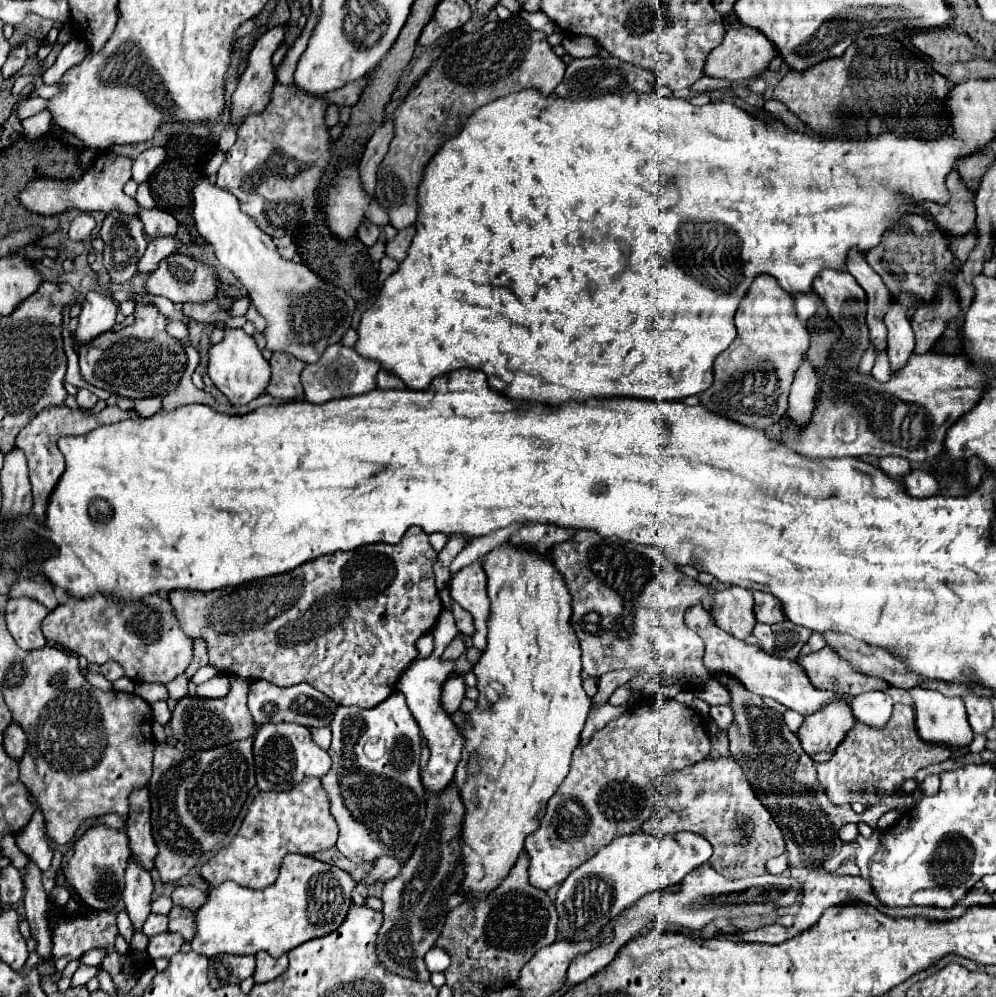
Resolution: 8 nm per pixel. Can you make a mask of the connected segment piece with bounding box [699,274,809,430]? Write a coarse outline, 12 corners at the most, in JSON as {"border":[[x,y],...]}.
{"border":[[769,274],[735,314],[737,342],[699,398],[767,430],[809,348],[793,294]]}

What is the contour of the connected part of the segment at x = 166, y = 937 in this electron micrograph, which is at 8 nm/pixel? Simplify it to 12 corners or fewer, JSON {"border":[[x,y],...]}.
{"border":[[173,932],[149,938],[147,954],[171,958],[181,952],[185,938]]}

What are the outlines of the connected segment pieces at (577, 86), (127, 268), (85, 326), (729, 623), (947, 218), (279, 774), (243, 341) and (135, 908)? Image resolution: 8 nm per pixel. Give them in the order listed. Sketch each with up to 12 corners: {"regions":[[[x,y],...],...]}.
{"regions":[[[575,58],[563,98],[651,92],[657,76],[617,58]],[[111,210],[99,234],[103,264],[119,284],[147,248],[143,222]],[[101,290],[85,296],[75,338],[85,344],[115,324],[117,302]],[[751,592],[715,594],[717,626],[739,640],[755,626]],[[957,168],[947,176],[949,200],[919,206],[947,236],[975,228],[975,194]],[[263,724],[253,742],[259,790],[323,778],[331,758],[299,724]],[[243,328],[209,348],[209,376],[231,404],[261,396],[269,362]],[[131,856],[123,900],[137,928],[149,916],[153,882]]]}

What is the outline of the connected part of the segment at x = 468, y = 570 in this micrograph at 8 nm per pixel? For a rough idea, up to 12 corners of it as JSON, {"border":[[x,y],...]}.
{"border":[[481,562],[461,568],[449,592],[471,616],[473,646],[485,650],[491,600]]}

